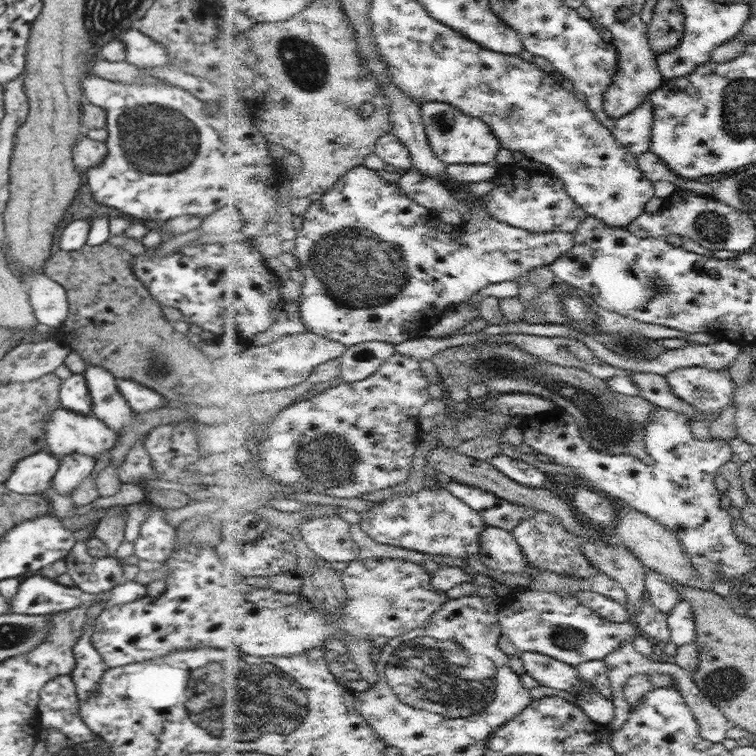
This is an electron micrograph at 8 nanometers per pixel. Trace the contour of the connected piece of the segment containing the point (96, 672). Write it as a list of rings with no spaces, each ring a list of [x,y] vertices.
[[[97,620],[87,626],[85,634],[73,646],[75,667],[71,675],[75,682],[76,701],[84,702],[99,691],[99,682],[108,668],[91,643],[94,624]]]

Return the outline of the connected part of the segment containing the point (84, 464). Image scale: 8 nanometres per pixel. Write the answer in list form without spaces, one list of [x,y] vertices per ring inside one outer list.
[[[66,454],[58,456],[60,468],[52,477],[52,486],[56,493],[71,497],[76,487],[94,470],[95,459],[83,454]]]

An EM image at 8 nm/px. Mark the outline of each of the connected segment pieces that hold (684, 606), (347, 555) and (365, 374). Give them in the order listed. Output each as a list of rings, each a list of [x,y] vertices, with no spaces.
[[[680,597],[679,604],[668,614],[668,628],[671,642],[678,646],[695,643],[698,629],[695,627],[695,613],[687,600]]]
[[[331,513],[322,516],[322,518],[310,518],[304,521],[300,527],[303,538],[308,542],[308,546],[315,552],[317,558],[328,560],[328,562],[346,562],[352,563],[360,559],[360,550],[358,544],[352,536],[352,524],[346,522],[339,515]]]
[[[384,341],[364,342],[349,347],[342,356],[340,377],[346,382],[362,382],[374,376],[396,353],[396,344]]]

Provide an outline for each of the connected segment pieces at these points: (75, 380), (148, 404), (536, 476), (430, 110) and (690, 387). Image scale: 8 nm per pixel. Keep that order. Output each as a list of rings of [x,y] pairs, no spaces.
[[[83,373],[71,374],[60,387],[61,406],[78,414],[91,414],[92,397]]]
[[[128,378],[119,380],[119,391],[136,413],[154,412],[166,405],[167,399],[159,392]]]
[[[501,453],[491,460],[506,476],[528,487],[543,487],[548,482],[548,473],[542,472],[534,464],[512,458]]]
[[[438,101],[424,103],[423,113],[430,143],[441,160],[449,164],[496,163],[503,145],[488,121],[470,116],[455,104]]]
[[[701,366],[677,368],[667,374],[669,387],[678,398],[699,413],[722,412],[733,402],[736,386],[728,368],[712,370]]]

